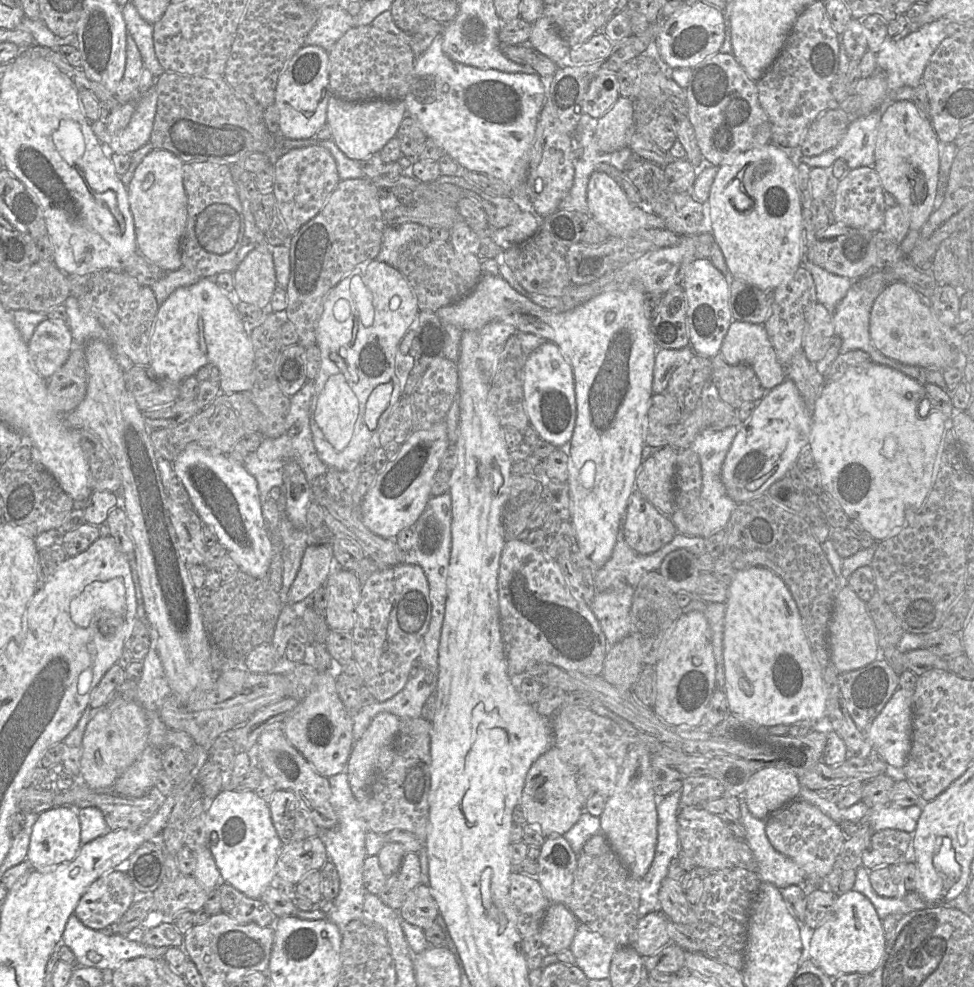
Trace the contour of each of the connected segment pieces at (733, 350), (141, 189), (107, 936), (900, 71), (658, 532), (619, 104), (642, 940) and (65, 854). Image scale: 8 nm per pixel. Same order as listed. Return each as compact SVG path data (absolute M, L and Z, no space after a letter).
M733 320L723 339L719 354L728 364L749 365L766 391L777 387L787 378L786 370L777 358L764 325Z
M154 149L137 166L127 187L138 252L165 272L182 267L180 246L187 222L183 165L174 153L165 149Z
M74 914L67 921L61 944L66 945L74 953L77 966L92 966L102 971L114 971L123 963L138 957L150 957L156 960L162 958L167 950L167 947L144 945L136 939L128 939L125 936L113 934L111 931L93 930L85 926Z
M938 19L930 24L919 26L916 31L911 32L899 41L894 41L891 37L885 39L876 54L876 63L878 70L886 76L888 94L903 86L916 88L922 85L923 74L931 56L944 38L947 37L945 26L946 20Z
M636 490L629 498L622 531L630 548L642 555L660 550L678 533L671 518L662 514Z
M620 96L612 108L598 118L597 145L603 152L626 148L635 132L633 99Z
M660 910L652 911L639 919L633 947L641 957L652 956L671 943L668 920Z
M54 806L40 813L33 825L27 861L32 869L47 873L61 863L72 861L81 846L81 826L75 807Z

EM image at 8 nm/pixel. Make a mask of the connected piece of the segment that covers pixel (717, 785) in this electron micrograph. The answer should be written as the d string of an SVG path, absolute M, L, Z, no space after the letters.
M709 776L684 777L680 792L680 808L701 806L709 800L725 796L723 784Z

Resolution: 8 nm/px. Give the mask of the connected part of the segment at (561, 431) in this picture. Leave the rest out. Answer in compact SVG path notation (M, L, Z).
M545 341L526 356L523 370L523 400L529 424L540 438L557 448L567 447L576 420L574 377L570 363L555 343Z

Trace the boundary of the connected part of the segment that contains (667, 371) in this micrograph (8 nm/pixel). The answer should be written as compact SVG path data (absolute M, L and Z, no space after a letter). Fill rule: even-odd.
M690 345L680 349L658 349L653 367L651 387L653 394L666 392L668 381L674 370L688 362L695 354Z

